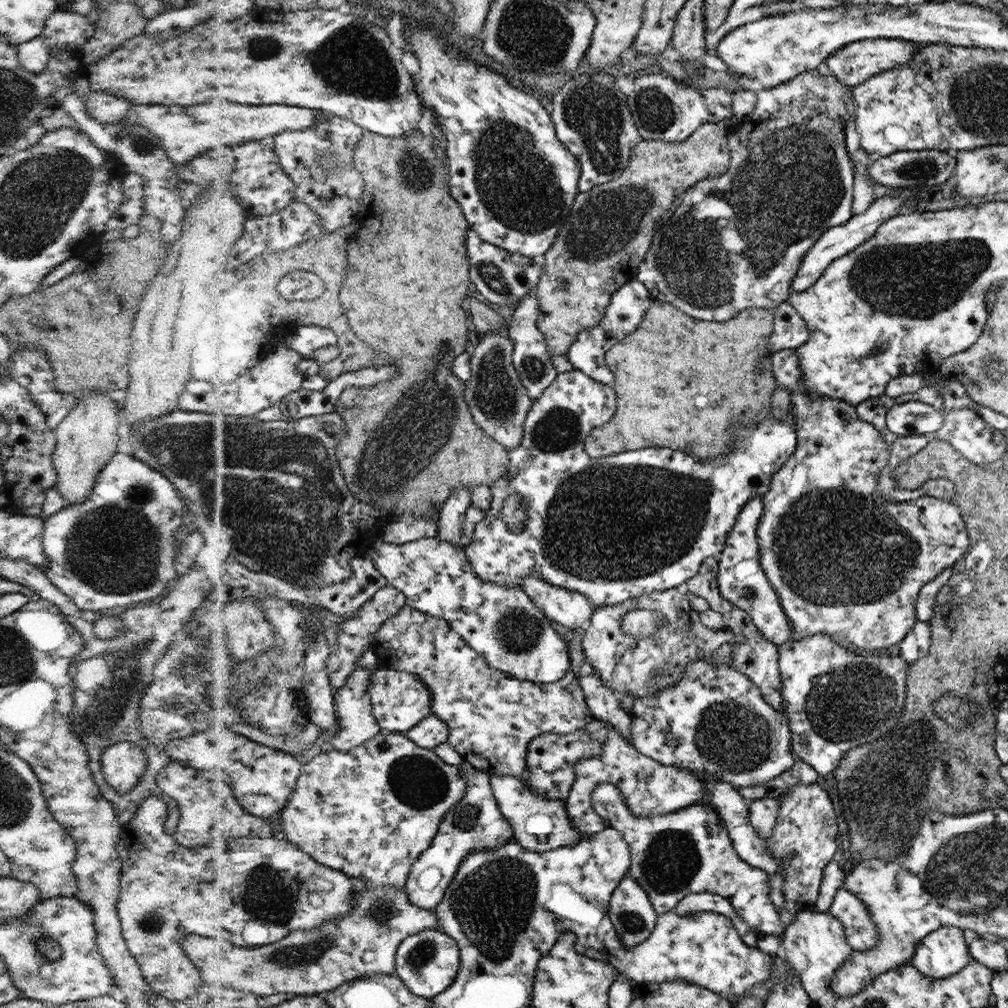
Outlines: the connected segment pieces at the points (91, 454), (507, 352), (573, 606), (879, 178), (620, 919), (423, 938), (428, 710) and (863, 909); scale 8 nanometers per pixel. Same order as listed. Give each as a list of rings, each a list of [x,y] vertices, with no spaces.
[[[90,393],[87,399],[80,400],[77,398],[77,400],[78,403],[52,430],[56,440],[51,455],[51,464],[53,465],[53,471],[55,471],[55,484],[52,488],[63,497],[63,502],[68,505],[82,504],[89,497],[97,473],[108,463],[111,455],[116,451],[115,446],[117,444],[117,416],[115,414],[117,414],[119,403],[109,399],[106,395],[93,393]]]
[[[534,288],[531,289],[511,311],[511,318],[508,325],[505,325],[508,339],[498,335],[497,331],[483,332],[473,338],[469,348],[468,363],[470,366],[470,377],[465,381],[464,400],[467,402],[469,411],[481,429],[497,444],[504,445],[509,451],[515,448],[521,440],[523,434],[523,423],[527,411],[533,401],[549,387],[555,380],[556,375],[550,361],[548,345],[544,335],[535,326],[535,319],[538,313],[538,300],[536,299]]]
[[[529,576],[521,587],[545,617],[570,631],[591,622],[593,605],[587,596],[549,584],[539,576]]]
[[[921,150],[899,151],[884,157],[877,156],[867,167],[869,178],[873,184],[881,184],[889,188],[911,188],[911,186],[935,186],[951,180],[956,159],[949,157],[945,151]]]
[[[626,874],[608,900],[607,914],[607,920],[614,925],[615,931],[620,940],[623,941],[624,946],[629,949],[635,947],[636,944],[643,943],[651,934],[658,918],[659,914],[652,907],[647,893],[631,875]]]
[[[427,929],[420,933],[408,936],[396,954],[397,970],[401,980],[417,996],[433,999],[448,991],[456,982],[461,969],[460,945],[448,933],[441,929]]]
[[[381,668],[375,671],[368,688],[372,696],[373,712],[381,728],[391,733],[406,733],[432,715],[432,691],[416,672]]]
[[[839,887],[826,912],[843,925],[844,937],[851,950],[867,952],[876,947],[880,933],[864,901],[856,894]]]

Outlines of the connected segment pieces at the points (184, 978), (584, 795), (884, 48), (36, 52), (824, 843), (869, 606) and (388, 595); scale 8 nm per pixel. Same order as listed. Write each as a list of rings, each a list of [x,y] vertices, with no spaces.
[[[149,795],[145,797],[139,804],[136,813],[133,815],[132,821],[128,825],[122,826],[120,840],[116,846],[116,851],[120,860],[120,877],[118,899],[115,903],[116,913],[120,920],[120,929],[126,948],[131,953],[131,957],[138,965],[141,971],[141,977],[145,983],[149,985],[151,992],[157,996],[169,999],[171,1002],[189,999],[195,994],[203,985],[199,972],[195,966],[185,956],[181,950],[180,940],[186,934],[199,934],[210,939],[224,939],[226,945],[244,947],[245,949],[255,949],[257,947],[265,947],[289,936],[292,932],[299,930],[313,930],[318,926],[323,926],[328,920],[337,918],[344,918],[349,916],[353,907],[353,898],[355,892],[355,884],[350,876],[329,866],[325,866],[317,862],[310,854],[303,852],[287,839],[277,838],[248,838],[237,839],[231,841],[215,841],[209,842],[207,845],[184,847],[178,845],[174,838],[164,833],[164,822],[168,817],[168,810],[166,802],[157,795]]]
[[[599,718],[599,720],[603,721],[606,724],[606,727],[608,728],[608,738],[607,742],[604,744],[603,752],[601,752],[601,755],[599,757],[595,758],[583,758],[581,760],[577,761],[576,764],[576,776],[575,776],[575,782],[572,784],[572,788],[569,791],[569,794],[563,799],[565,801],[565,809],[567,809],[568,816],[571,817],[573,820],[573,823],[575,823],[575,829],[577,832],[580,832],[581,840],[591,836],[596,835],[598,832],[604,831],[608,827],[608,821],[606,821],[604,818],[596,818],[595,817],[595,809],[592,807],[592,790],[601,783],[607,783],[607,784],[615,784],[617,788],[620,789],[620,792],[623,793],[623,797],[625,800],[625,803],[627,803],[628,808],[631,809],[633,816],[646,816],[649,818],[650,816],[657,816],[657,815],[663,815],[668,814],[669,812],[673,812],[677,809],[684,809],[685,807],[688,807],[689,805],[695,805],[698,804],[699,799],[703,799],[705,795],[708,794],[708,784],[704,782],[704,780],[700,779],[700,776],[697,776],[695,771],[690,772],[690,769],[687,768],[679,768],[677,766],[669,766],[669,765],[663,765],[659,764],[657,761],[653,760],[652,757],[644,756],[643,753],[637,752],[637,750],[633,749],[633,746],[629,743],[629,741],[624,740],[623,736],[620,736],[620,733],[616,731],[615,728],[612,728],[611,722],[607,720],[602,720]]]
[[[893,38],[867,39],[846,44],[829,56],[825,62],[832,76],[843,84],[854,87],[864,80],[880,75],[881,72],[887,72],[893,68],[905,68],[907,64],[913,62],[915,55],[916,45],[911,41]]]
[[[55,10],[53,14],[47,16],[45,26],[43,26],[43,30],[41,30],[39,35],[16,45],[17,61],[25,71],[33,74],[41,74],[41,72],[45,72],[50,68],[48,58],[53,47],[57,47],[59,50],[63,50],[63,52],[69,52],[69,54],[79,52],[85,41],[93,36],[93,32],[95,32],[94,26],[94,23],[87,21],[87,18],[77,14],[77,12]]]
[[[817,780],[811,784],[797,784],[787,794],[778,798],[778,813],[773,830],[768,836],[768,849],[777,857],[784,868],[784,909],[780,910],[782,932],[795,922],[801,911],[815,908],[819,896],[825,864],[831,861],[835,852],[837,824],[831,802],[827,794],[817,786]]]
[[[783,349],[773,353],[772,356],[773,376],[780,388],[788,388],[790,392],[790,414],[795,415],[795,431],[797,436],[796,448],[792,455],[773,474],[768,491],[761,496],[765,500],[765,516],[761,516],[761,532],[757,532],[756,540],[761,540],[761,568],[769,572],[769,580],[773,580],[773,588],[777,588],[777,596],[781,596],[781,604],[785,604],[785,612],[789,612],[789,620],[793,620],[792,640],[799,640],[806,636],[817,633],[821,634],[839,634],[843,640],[851,642],[861,648],[882,648],[885,646],[897,644],[904,639],[904,636],[912,630],[916,623],[916,601],[919,598],[920,587],[935,579],[944,568],[954,566],[953,562],[967,554],[967,534],[963,530],[963,521],[961,520],[960,510],[953,505],[949,496],[943,498],[922,498],[909,500],[905,502],[889,502],[883,500],[877,494],[876,488],[879,486],[877,474],[881,473],[888,461],[888,446],[883,434],[872,424],[862,421],[856,413],[854,405],[847,402],[810,393],[804,388],[802,379],[804,370],[800,367],[800,361],[797,358],[794,349]]]
[[[387,585],[361,606],[356,617],[349,618],[340,624],[341,632],[336,638],[335,648],[331,651],[328,660],[328,673],[333,687],[344,687],[348,683],[349,675],[356,671],[360,658],[375,642],[376,634],[383,623],[396,616],[406,605],[408,605],[408,600],[405,593]]]

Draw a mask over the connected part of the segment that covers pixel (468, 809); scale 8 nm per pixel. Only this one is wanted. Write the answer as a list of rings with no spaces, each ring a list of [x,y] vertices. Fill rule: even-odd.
[[[462,761],[460,767],[466,776],[467,790],[460,802],[445,816],[432,846],[423,852],[412,866],[405,886],[408,899],[413,904],[429,910],[436,909],[443,902],[453,877],[460,871],[464,856],[468,855],[469,851],[490,851],[513,841],[512,825],[505,820],[499,805],[496,804],[489,774],[477,769],[468,761]]]

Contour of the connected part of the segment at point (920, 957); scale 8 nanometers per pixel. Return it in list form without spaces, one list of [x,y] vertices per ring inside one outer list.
[[[939,927],[920,940],[910,964],[931,979],[956,975],[972,958],[967,940],[968,935],[961,928]]]

